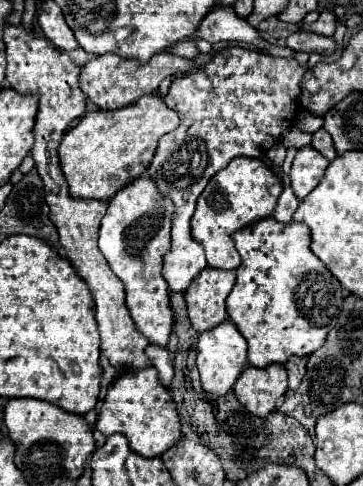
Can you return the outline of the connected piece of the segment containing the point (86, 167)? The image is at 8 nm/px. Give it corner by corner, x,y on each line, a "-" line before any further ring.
157,94
151,96
143,96
137,102
123,106
119,110
97,110
97,112
87,112
81,122
71,128
69,132
63,134
63,140
57,148
59,154
59,162
61,162
61,170
63,176
67,180
69,186
69,194
73,198
81,198
81,200
109,200
119,188
123,188
127,182
131,182
133,178
137,178
139,174
143,174
151,162
151,156
157,150
157,142
163,134
175,130
179,126
179,114
171,108
165,106
163,98

